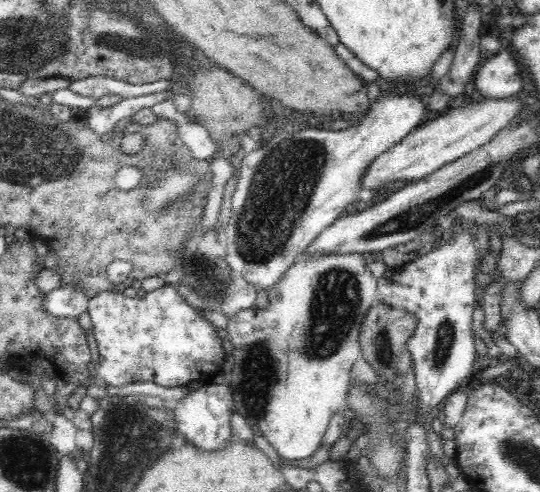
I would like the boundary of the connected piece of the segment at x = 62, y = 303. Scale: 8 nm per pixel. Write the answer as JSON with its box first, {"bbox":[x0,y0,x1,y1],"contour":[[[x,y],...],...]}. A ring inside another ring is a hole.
{"bbox":[43,281,88,319],"contour":[[[73,281],[46,293],[43,298],[44,310],[53,317],[79,319],[88,309],[88,299],[83,288]]]}

